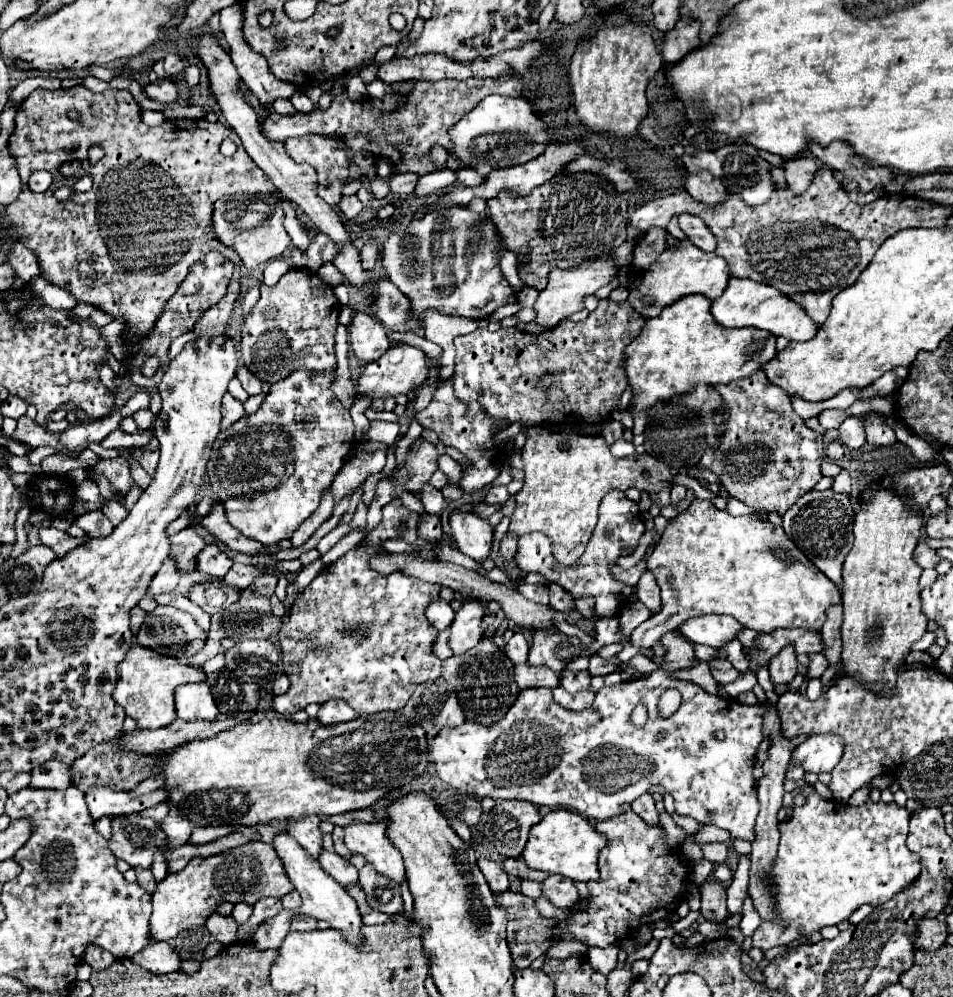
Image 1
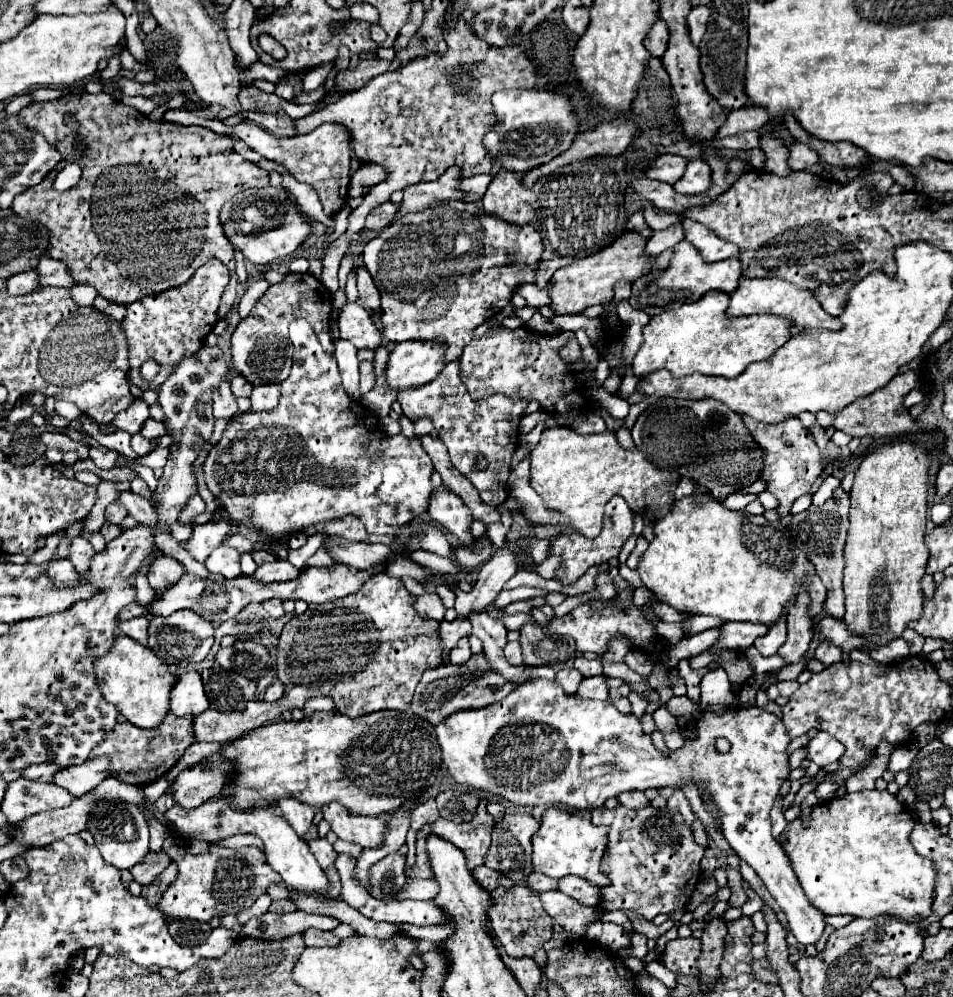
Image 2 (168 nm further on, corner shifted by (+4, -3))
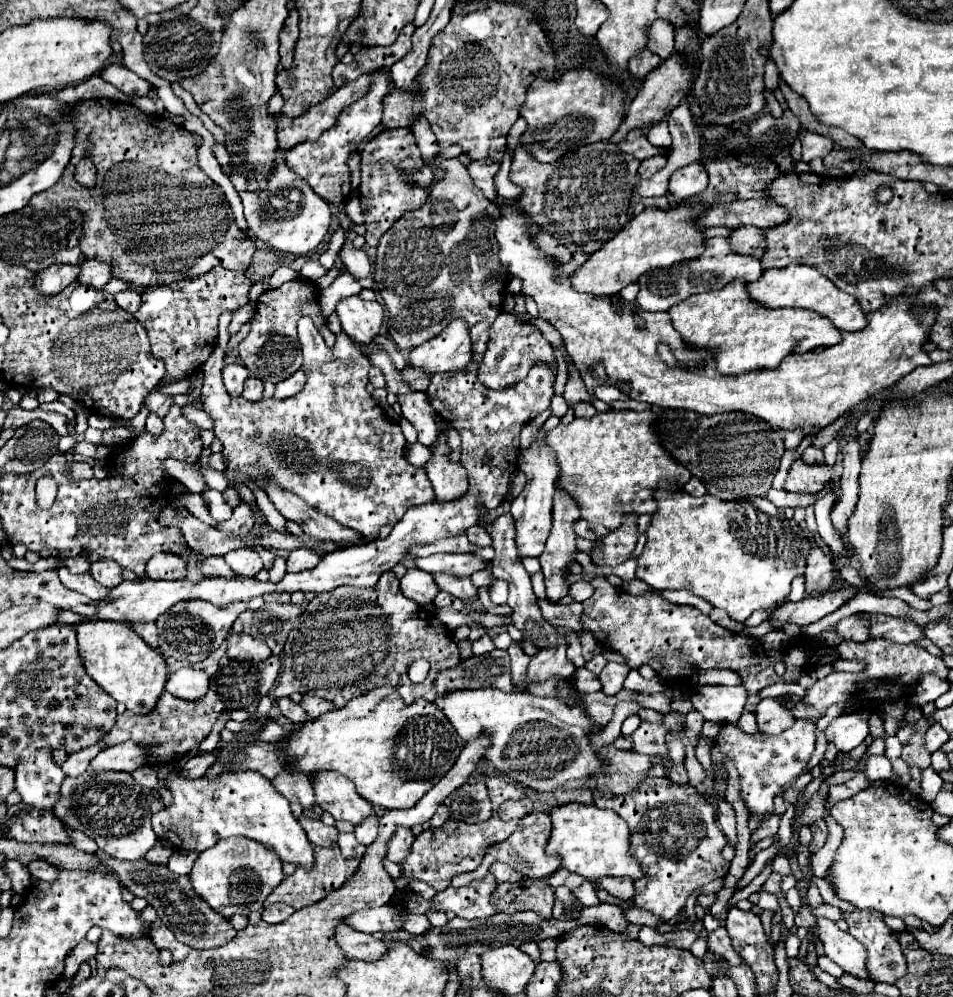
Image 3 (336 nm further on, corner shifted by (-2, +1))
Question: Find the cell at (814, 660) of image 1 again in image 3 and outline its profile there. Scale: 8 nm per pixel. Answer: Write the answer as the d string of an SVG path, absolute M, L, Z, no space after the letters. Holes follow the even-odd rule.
M850 615L846 619L842 619L838 625L836 625L836 633L840 635L842 641L868 641L870 639L870 633L868 633L868 623L858 619L856 615Z

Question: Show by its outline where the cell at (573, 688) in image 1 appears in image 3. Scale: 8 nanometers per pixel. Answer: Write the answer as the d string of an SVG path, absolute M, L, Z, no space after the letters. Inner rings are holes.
M578 667L576 673L574 673L574 677L572 677L572 681L574 681L574 687L580 693L596 693L596 691L602 689L598 677L594 673L590 673L586 667Z

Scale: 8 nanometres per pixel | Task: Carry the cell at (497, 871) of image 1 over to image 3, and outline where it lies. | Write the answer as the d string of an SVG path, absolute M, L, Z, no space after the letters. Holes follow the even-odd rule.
M492 863L490 865L490 873L496 877L496 883L502 883L502 881L510 881L510 883L516 883L522 879L520 873L516 873L512 867L504 865L504 863Z

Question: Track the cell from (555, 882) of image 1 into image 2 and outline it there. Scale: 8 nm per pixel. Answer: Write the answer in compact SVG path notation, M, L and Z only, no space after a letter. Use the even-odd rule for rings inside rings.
M566 877L566 879L560 879L558 881L560 885L560 891L570 895L572 899L584 903L584 905L590 905L590 907L596 907L602 893L600 893L600 885L594 885L586 879L580 879L580 877Z

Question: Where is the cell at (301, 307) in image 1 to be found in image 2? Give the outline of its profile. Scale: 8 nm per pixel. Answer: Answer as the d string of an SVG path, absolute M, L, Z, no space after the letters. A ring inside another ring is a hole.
M290 273L284 281L270 285L256 307L242 319L232 333L232 365L252 385L282 383L292 367L292 343L288 339L288 325L292 319L306 319L312 323L316 337L326 351L334 351L330 337L330 311L332 293L310 273Z

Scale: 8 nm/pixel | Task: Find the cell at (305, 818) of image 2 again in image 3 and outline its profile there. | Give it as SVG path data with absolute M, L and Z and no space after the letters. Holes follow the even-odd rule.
M280 771L280 775L276 775L276 779L272 781L276 791L282 793L290 803L300 803L306 809L314 807L314 791L312 791L312 783L306 775L300 775L296 771Z

